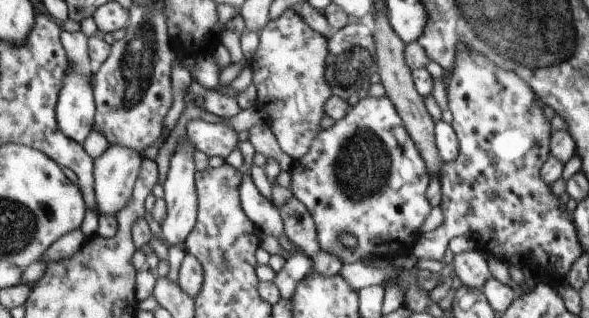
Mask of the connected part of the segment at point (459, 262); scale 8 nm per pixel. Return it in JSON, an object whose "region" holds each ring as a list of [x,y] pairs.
{"region":[[[479,248],[456,254],[453,268],[457,278],[467,288],[481,289],[486,280],[492,276],[488,256]]]}

